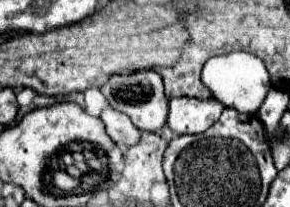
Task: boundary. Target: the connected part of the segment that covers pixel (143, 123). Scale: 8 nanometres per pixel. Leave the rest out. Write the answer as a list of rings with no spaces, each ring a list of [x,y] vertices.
[[[135,71],[125,75],[113,75],[103,87],[101,93],[107,97],[113,109],[127,113],[133,125],[141,131],[159,131],[167,123],[169,101],[163,93],[163,79],[155,71]]]

